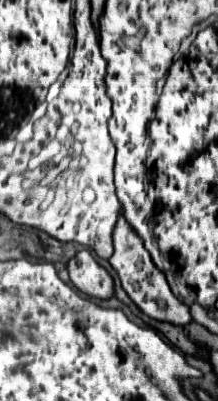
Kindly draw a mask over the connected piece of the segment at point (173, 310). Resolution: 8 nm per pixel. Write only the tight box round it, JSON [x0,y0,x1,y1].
[109,213,191,325]

